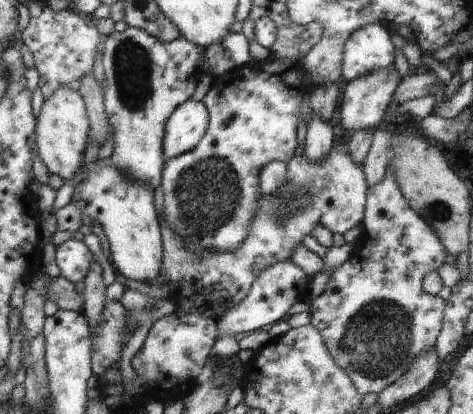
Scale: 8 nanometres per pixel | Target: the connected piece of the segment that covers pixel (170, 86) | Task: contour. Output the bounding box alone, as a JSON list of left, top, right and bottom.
[105,26,205,189]

